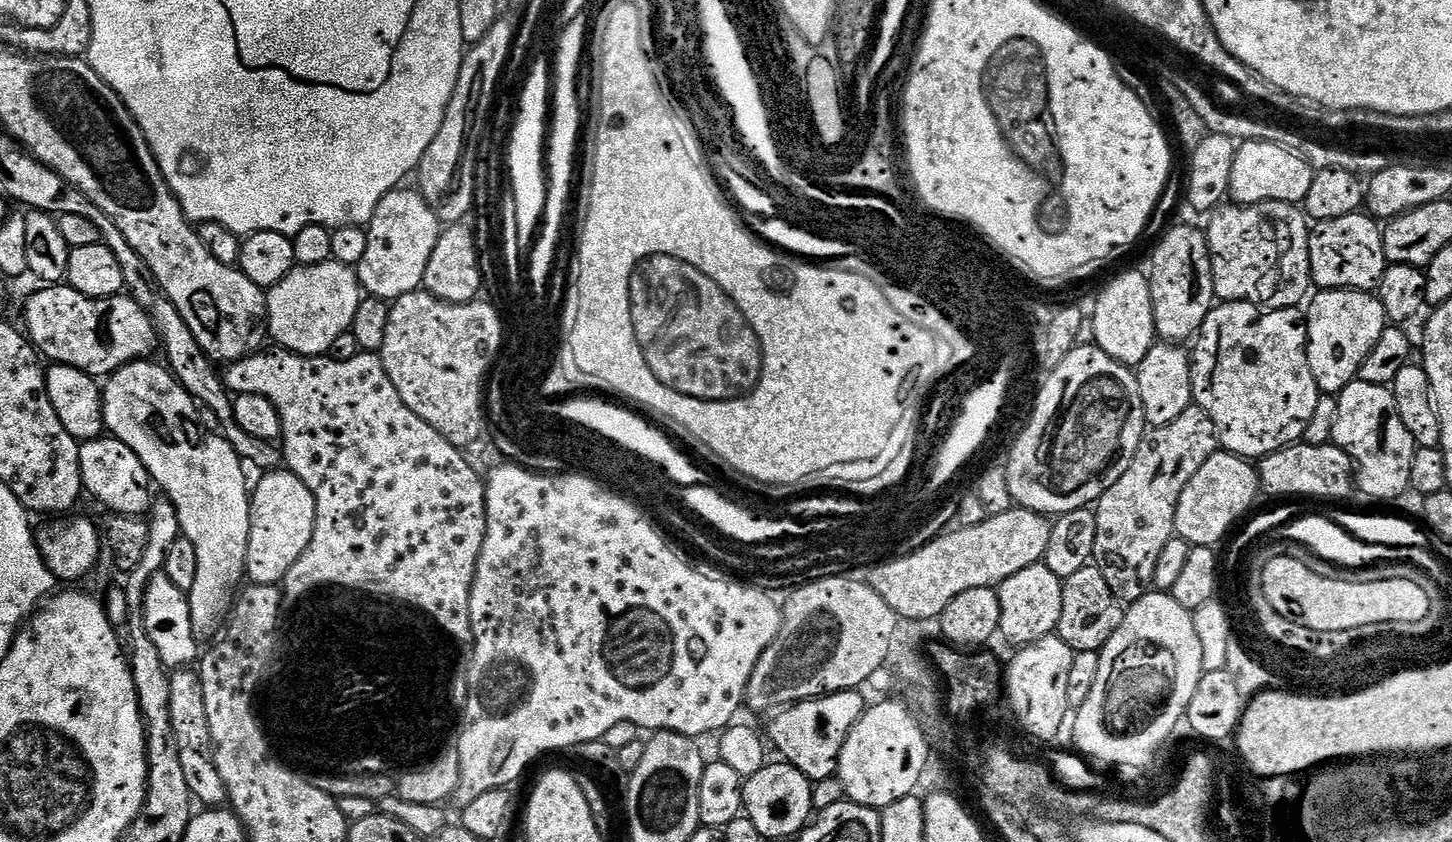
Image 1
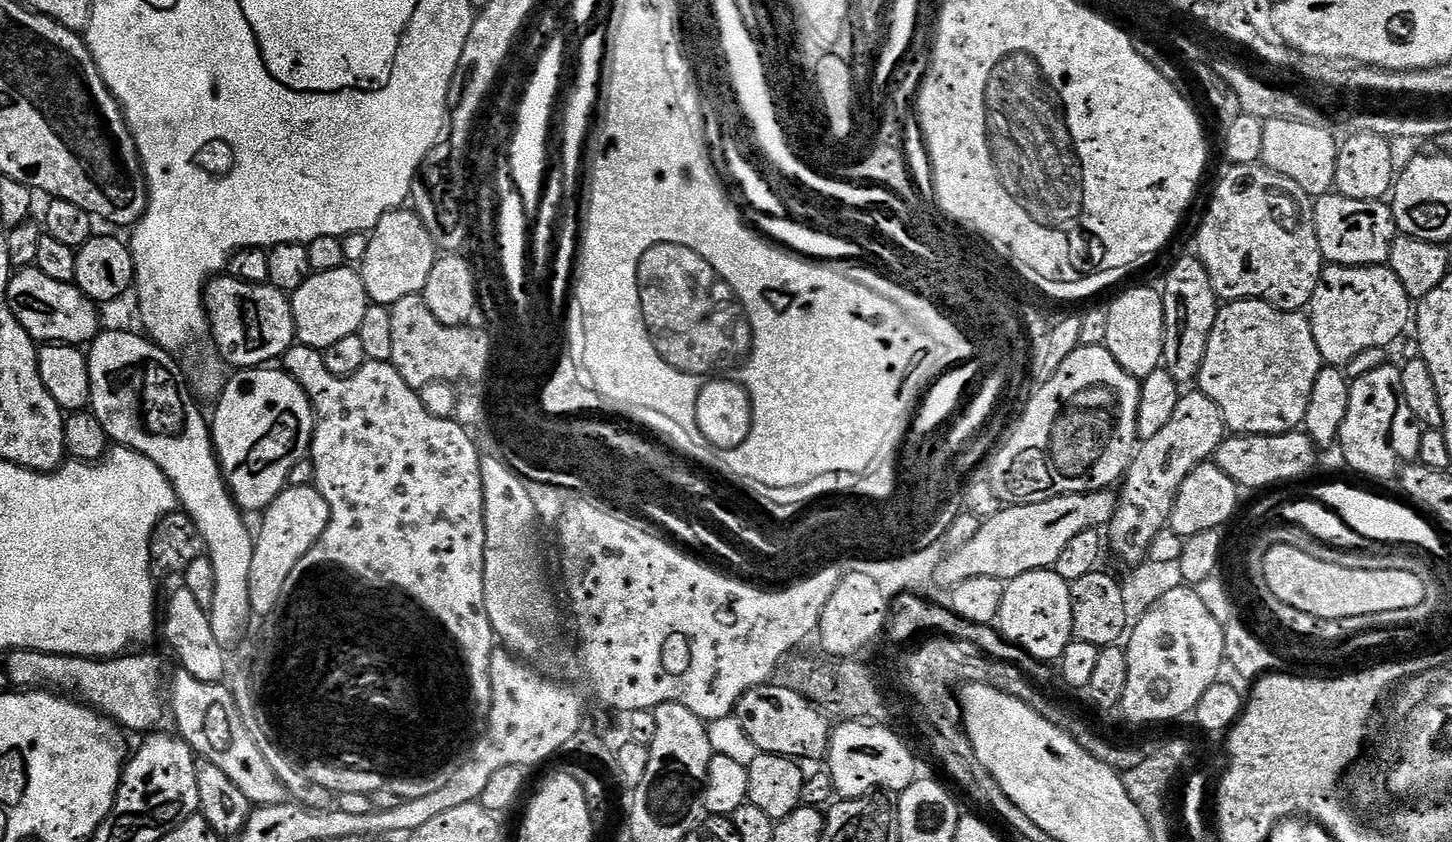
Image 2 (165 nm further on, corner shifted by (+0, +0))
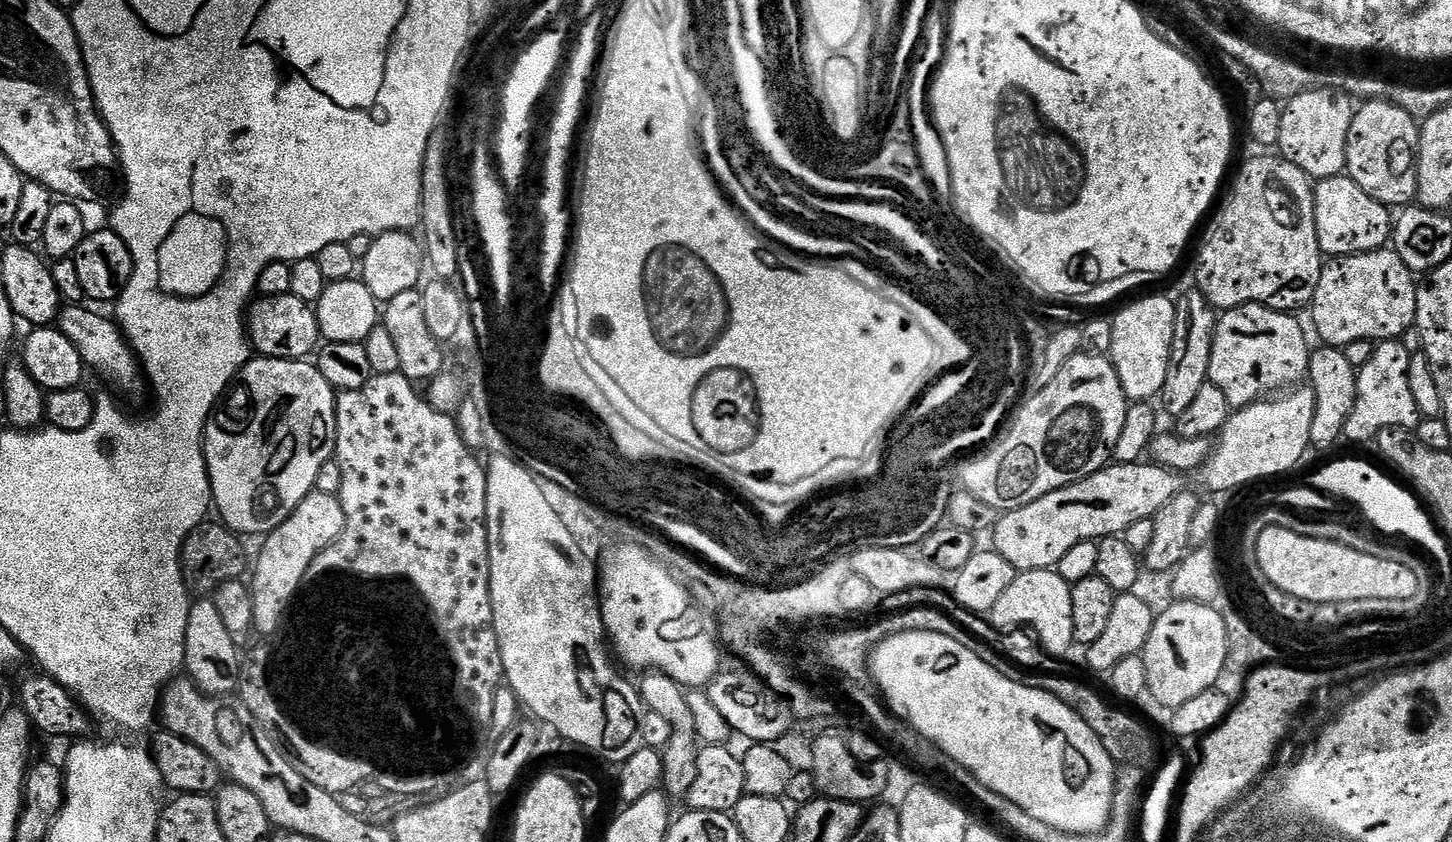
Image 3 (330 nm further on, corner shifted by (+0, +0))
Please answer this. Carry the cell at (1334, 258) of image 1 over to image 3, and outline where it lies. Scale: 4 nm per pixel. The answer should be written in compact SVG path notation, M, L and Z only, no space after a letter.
M1346 174L1331 176L1319 181L1314 188L1316 194L1316 233L1320 251L1325 257L1353 256L1359 252L1375 252L1389 243L1394 227L1394 216L1389 205L1380 204L1358 182Z

